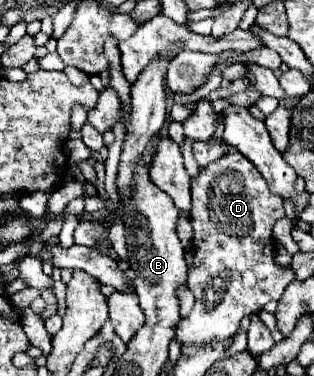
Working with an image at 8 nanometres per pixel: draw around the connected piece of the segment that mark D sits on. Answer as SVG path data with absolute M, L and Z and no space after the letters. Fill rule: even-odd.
M229 148L227 154L223 154L219 160L211 162L205 170L199 170L199 176L191 180L191 224L193 224L193 254L195 254L195 262L193 268L189 270L189 288L193 288L195 294L195 306L191 310L191 314L187 318L181 318L181 322L177 324L175 330L175 340L179 340L179 344L189 346L189 344L205 344L205 342L217 342L217 340L229 340L235 330L239 328L243 316L247 314L255 314L259 312L267 302L271 300L279 300L281 294L285 292L287 284L293 280L293 270L283 270L275 264L273 260L273 238L271 238L271 230L275 226L277 220L281 220L285 216L285 208L281 198L277 198L277 194L269 194L269 184L265 182L265 178L261 178L261 174L257 174L257 168L253 166L253 162L249 162L241 152Z

